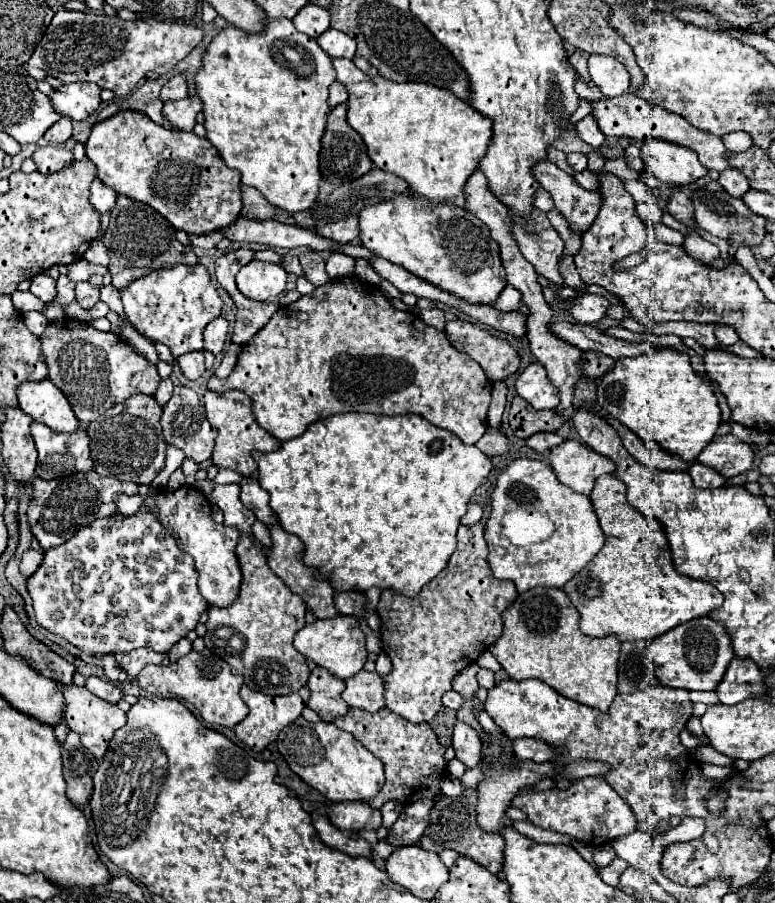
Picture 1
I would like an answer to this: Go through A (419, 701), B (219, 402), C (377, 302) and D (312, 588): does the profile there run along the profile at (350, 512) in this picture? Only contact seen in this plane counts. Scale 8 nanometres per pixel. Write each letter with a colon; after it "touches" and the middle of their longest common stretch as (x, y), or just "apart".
A: touches (434, 577)
B: touches (262, 451)
C: touches (387, 415)
D: touches (302, 555)

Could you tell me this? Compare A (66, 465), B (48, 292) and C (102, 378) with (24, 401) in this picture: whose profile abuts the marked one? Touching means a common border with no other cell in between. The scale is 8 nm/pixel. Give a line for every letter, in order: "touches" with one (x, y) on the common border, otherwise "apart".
A: touches (54, 429)
B: apart
C: touches (67, 400)

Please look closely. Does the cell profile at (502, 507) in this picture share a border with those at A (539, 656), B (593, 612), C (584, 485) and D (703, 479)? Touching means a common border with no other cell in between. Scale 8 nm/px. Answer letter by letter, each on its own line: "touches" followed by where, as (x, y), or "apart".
A: touches (541, 586)
B: touches (599, 548)
C: touches (564, 483)
D: apart

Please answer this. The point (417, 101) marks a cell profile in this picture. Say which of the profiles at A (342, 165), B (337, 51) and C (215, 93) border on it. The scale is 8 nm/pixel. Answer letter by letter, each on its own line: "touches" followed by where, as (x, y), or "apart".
A: touches (359, 135)
B: touches (342, 58)
C: touches (334, 68)

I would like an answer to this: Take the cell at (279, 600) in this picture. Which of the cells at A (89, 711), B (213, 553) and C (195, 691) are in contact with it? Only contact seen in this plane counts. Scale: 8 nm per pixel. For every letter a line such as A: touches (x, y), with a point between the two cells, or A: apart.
A: apart
B: touches (238, 564)
C: touches (226, 663)

